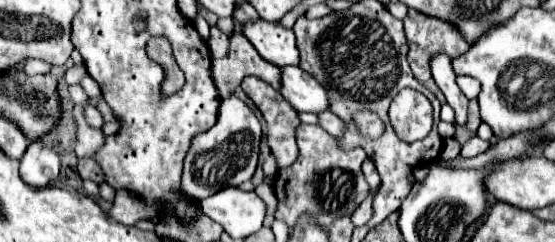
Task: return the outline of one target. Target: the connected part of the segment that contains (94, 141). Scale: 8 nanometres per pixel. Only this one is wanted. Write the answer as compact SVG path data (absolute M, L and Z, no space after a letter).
M76 105L74 107L74 119L78 123L78 143L76 143L76 155L78 157L94 157L96 151L102 147L104 143L104 133L102 129L94 129L86 123L84 119L84 105Z

